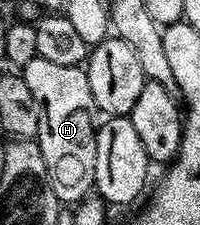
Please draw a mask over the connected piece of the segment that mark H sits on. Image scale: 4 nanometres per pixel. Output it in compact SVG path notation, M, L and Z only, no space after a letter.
M36 56L32 59L32 63L21 66L20 76L24 79L24 83L28 83L28 91L32 91L32 99L36 99L36 107L40 111L40 123L38 124L37 143L40 147L40 151L44 155L44 163L48 167L48 175L50 176L50 182L52 183L52 191L56 195L56 199L59 203L77 203L87 196L94 189L94 172L96 171L96 135L98 134L99 122L94 121L94 117L99 116L96 103L92 99L92 87L88 87L88 75L85 68L82 65L73 65L72 67L64 67L61 63L51 63L49 59Z

